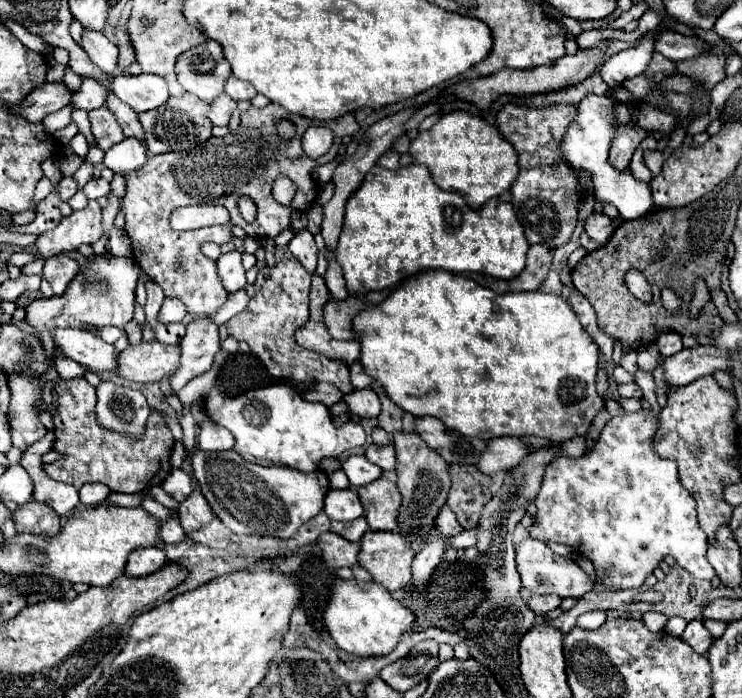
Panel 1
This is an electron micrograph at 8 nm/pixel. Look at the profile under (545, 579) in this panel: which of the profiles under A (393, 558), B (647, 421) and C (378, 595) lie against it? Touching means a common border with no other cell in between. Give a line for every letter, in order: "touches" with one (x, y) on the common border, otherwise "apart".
A: apart
B: touches (538, 540)
C: apart

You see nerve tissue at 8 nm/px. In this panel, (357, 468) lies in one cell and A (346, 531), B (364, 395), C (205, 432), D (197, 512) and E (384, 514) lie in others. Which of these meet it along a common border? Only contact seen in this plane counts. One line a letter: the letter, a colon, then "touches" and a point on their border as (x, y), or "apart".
A: apart
B: apart
C: apart
D: apart
E: touches (368, 483)

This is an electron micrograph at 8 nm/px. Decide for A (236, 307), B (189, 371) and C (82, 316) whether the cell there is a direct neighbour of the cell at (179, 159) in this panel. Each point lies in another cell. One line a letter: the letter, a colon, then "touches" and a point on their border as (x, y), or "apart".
A: touches (220, 305)
B: touches (202, 317)
C: touches (137, 263)

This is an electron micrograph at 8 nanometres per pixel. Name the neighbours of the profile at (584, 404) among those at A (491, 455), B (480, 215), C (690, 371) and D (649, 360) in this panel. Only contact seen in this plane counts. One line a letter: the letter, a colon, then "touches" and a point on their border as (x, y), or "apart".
A: touches (503, 436)
B: touches (425, 270)
C: apart
D: apart

